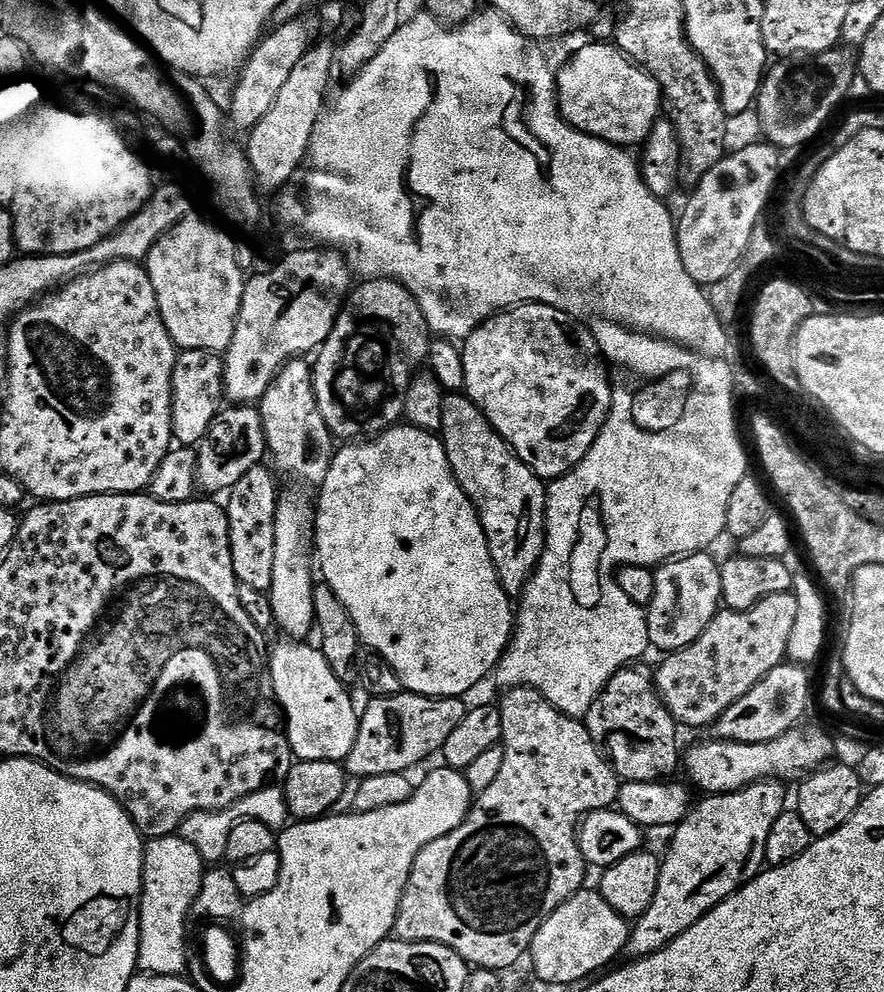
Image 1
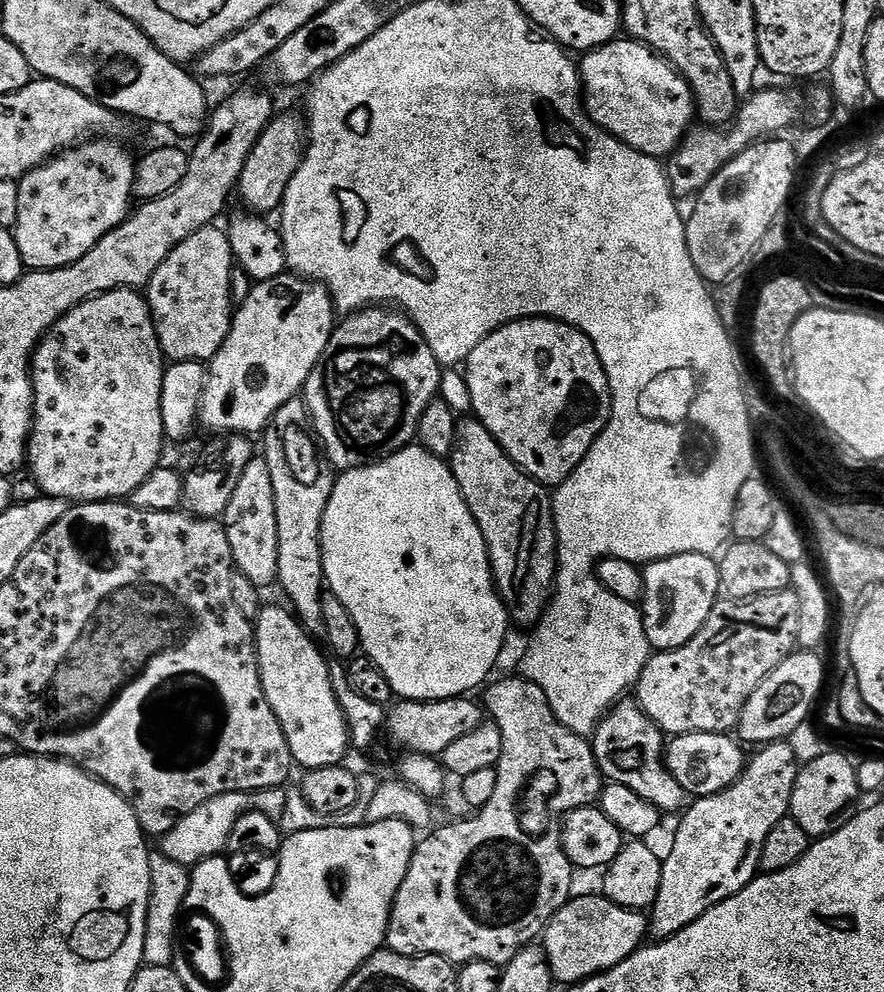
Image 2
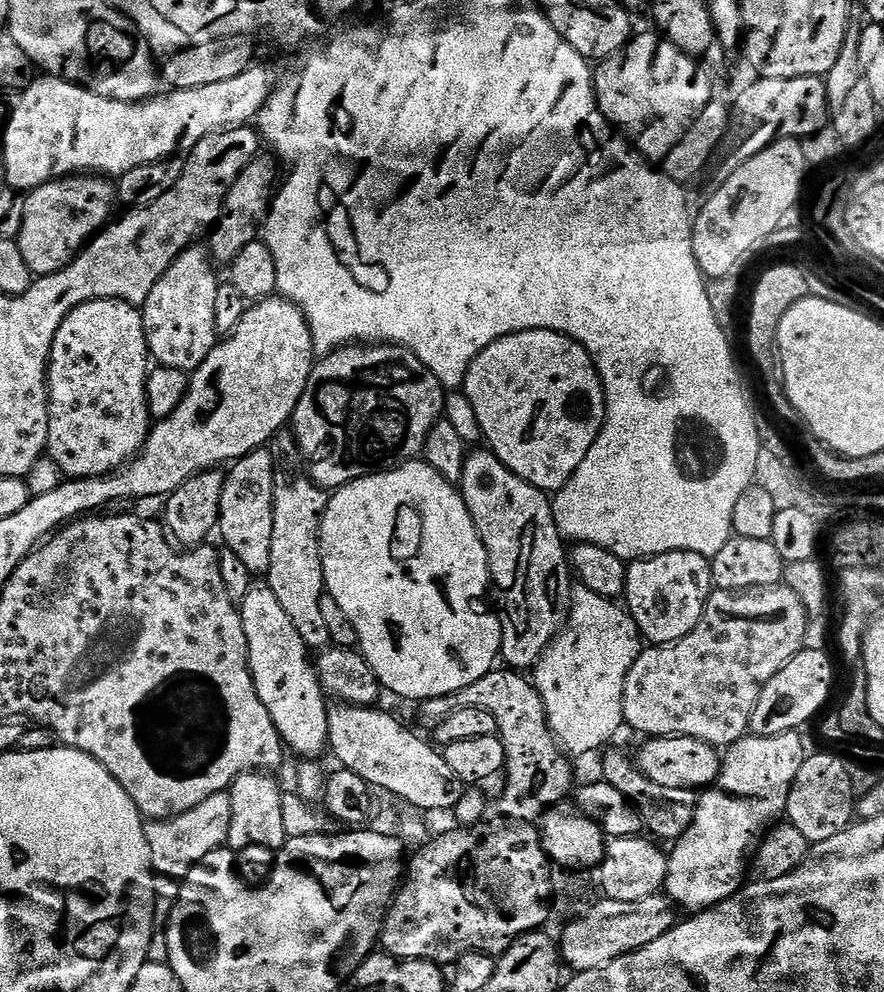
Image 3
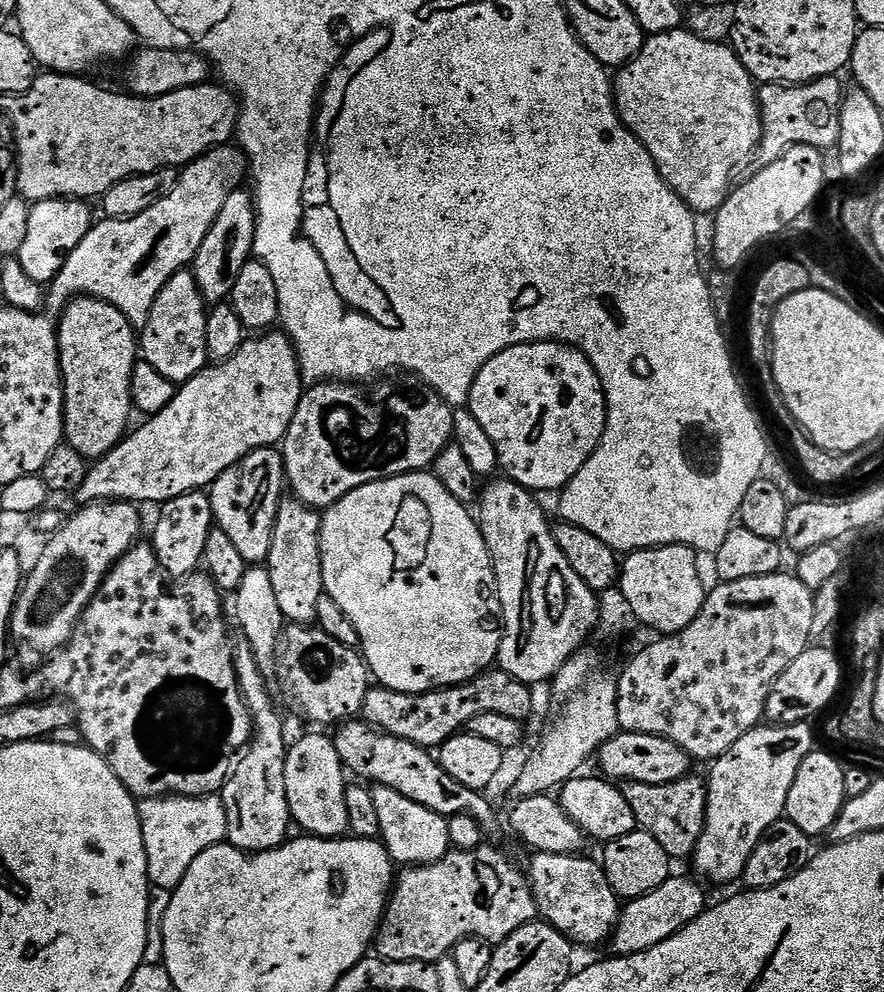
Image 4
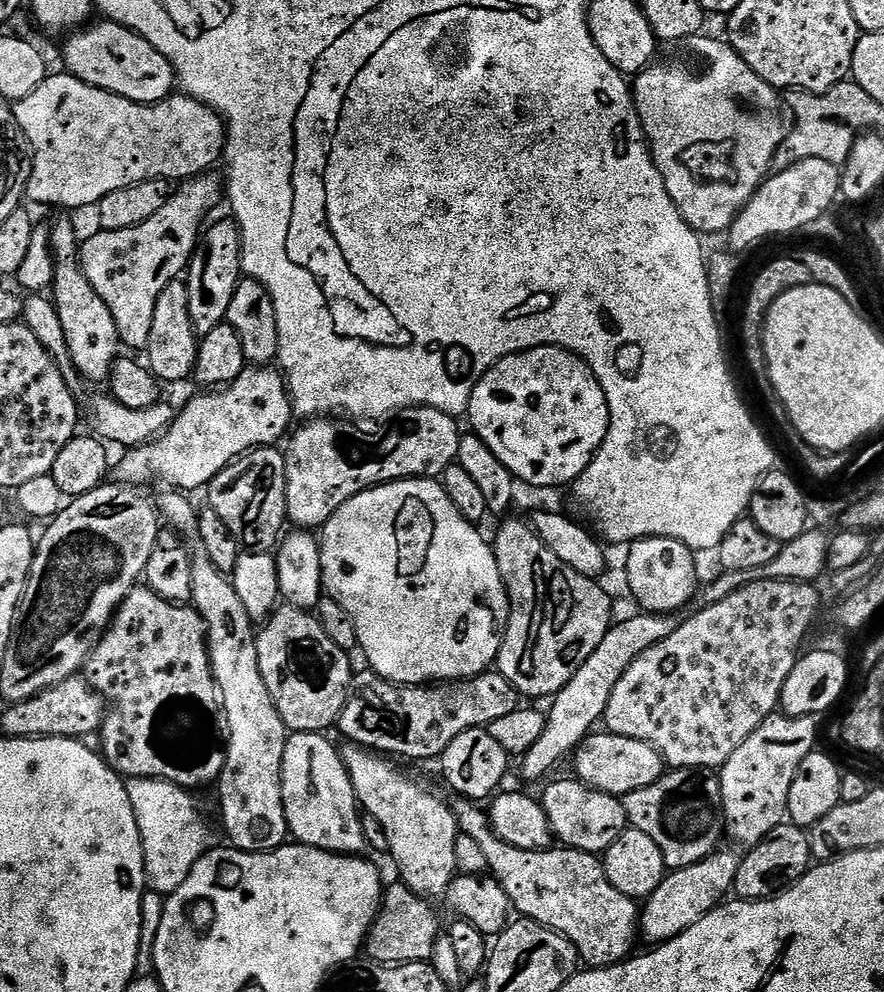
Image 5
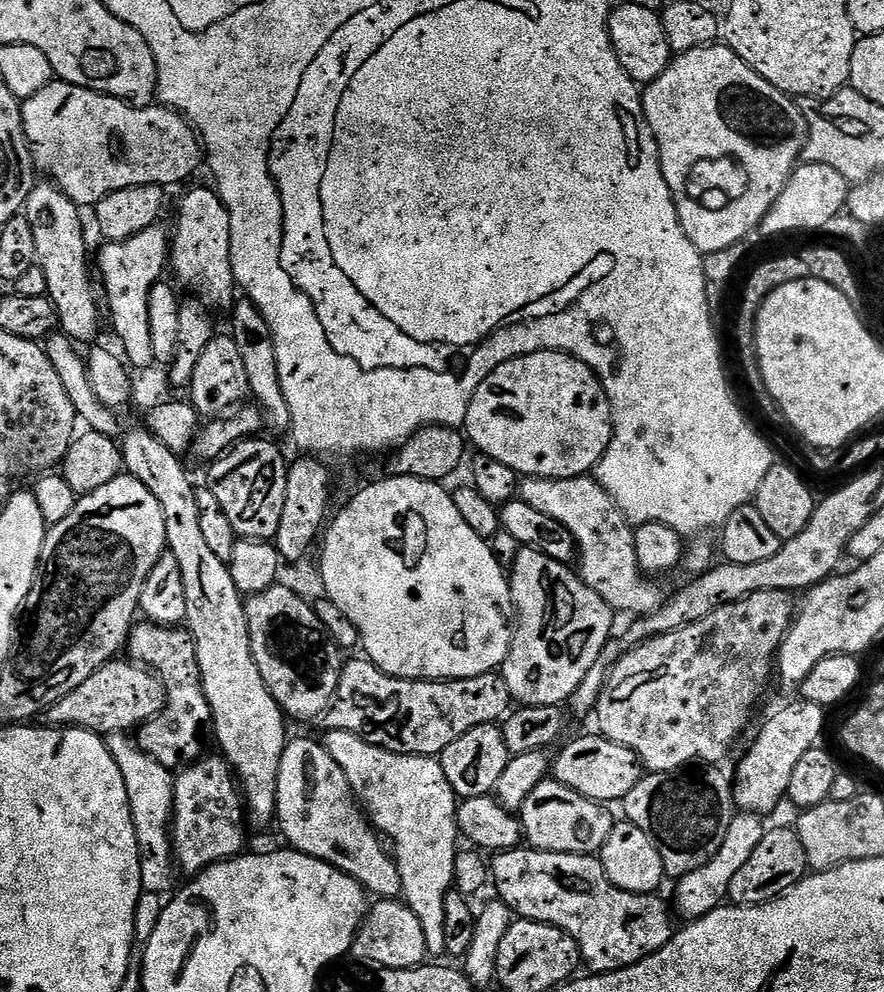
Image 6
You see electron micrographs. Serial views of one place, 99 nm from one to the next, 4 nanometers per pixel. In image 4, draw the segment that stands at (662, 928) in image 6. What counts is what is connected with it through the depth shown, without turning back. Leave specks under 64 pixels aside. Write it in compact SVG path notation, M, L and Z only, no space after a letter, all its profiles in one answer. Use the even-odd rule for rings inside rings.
M353 718L339 725L334 732L334 743L338 758L351 775L352 772L356 775L353 777L372 786L394 790L410 798L410 802L425 804L445 818L470 814L489 837L499 834L500 820L496 817L491 802L487 800L487 795L470 790L470 786L462 786L462 782L450 778L450 774L446 774L439 759L429 749L381 732L379 728L360 718ZM537 852L531 858L532 865L526 868L528 883L532 885L532 893L536 899L536 907L539 915L547 923L572 941L573 945L600 944L609 939L616 930L616 923L620 921L622 911L621 897L616 895L615 890L610 886L603 867L592 860L587 860L587 855L577 854L567 856L566 854L546 854Z

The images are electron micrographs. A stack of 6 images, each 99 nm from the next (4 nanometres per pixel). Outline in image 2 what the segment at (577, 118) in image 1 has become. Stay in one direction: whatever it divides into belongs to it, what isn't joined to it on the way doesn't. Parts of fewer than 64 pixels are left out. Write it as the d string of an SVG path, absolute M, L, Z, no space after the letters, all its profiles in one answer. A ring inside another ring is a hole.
M617 38L579 61L584 110L602 130L647 156L667 158L697 119L692 88L674 65L652 48L631 38Z

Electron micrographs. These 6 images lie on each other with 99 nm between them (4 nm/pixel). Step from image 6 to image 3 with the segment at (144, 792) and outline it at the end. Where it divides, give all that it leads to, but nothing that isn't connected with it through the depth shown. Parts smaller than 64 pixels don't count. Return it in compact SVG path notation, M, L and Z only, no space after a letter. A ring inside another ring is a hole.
M228 792L210 794L206 802L186 810L186 814L171 816L168 820L148 820L144 825L146 846L150 846L150 862L156 876L169 876L171 880L183 881L190 870L206 854L225 847L230 834L230 798Z

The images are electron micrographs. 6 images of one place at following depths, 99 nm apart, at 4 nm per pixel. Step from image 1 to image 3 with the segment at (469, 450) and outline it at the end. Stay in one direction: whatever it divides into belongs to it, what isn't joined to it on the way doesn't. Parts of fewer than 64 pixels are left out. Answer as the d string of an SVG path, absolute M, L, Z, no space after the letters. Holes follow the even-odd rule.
M480 450L468 453L458 491L463 496L470 510L470 518L474 518L474 526L486 546L491 583L495 591L497 588L504 595L504 604L508 607L507 627L504 629L504 641L500 647L503 663L508 663L505 665L512 670L532 670L546 649L551 646L553 638L564 629L568 614L572 611L574 573L570 567L570 556L566 548L564 552L566 541L554 522L552 500L539 488L518 478L518 474L511 472L496 457L495 452L476 451Z

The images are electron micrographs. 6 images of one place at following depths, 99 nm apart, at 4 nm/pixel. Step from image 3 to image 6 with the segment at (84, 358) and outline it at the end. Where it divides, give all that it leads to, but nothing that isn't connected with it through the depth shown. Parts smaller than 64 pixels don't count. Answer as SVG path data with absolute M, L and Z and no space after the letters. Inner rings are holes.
M38 182L32 187L31 194L28 195L26 215L34 230L36 262L46 278L46 295L51 300L60 319L59 331L73 338L85 336L86 339L92 340L100 328L100 310L102 314L102 308L101 305L100 308L96 305L96 296L92 293L94 272L93 269L92 272L88 269L88 240L84 237L84 220L80 217L80 212L82 212L81 205L75 204L62 189L52 182Z

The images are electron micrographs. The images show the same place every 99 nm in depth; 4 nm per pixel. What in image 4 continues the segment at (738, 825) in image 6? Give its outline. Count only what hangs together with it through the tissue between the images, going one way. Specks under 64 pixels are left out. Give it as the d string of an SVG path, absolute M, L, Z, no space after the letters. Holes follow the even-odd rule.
M669 875L668 880L662 882L662 886L650 890L650 894L639 896L637 900L627 901L623 905L620 921L616 923L616 930L610 937L610 945L612 944L613 948L611 951L615 955L633 956L650 950L666 942L666 938L678 934L678 930L682 930L704 913L705 885L699 879L689 876Z

